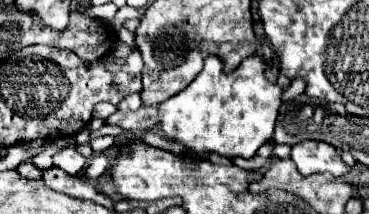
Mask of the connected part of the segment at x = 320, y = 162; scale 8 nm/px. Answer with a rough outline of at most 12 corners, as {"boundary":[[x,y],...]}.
{"boundary":[[323,141],[293,145],[291,159],[301,175],[343,177],[349,167]]}

